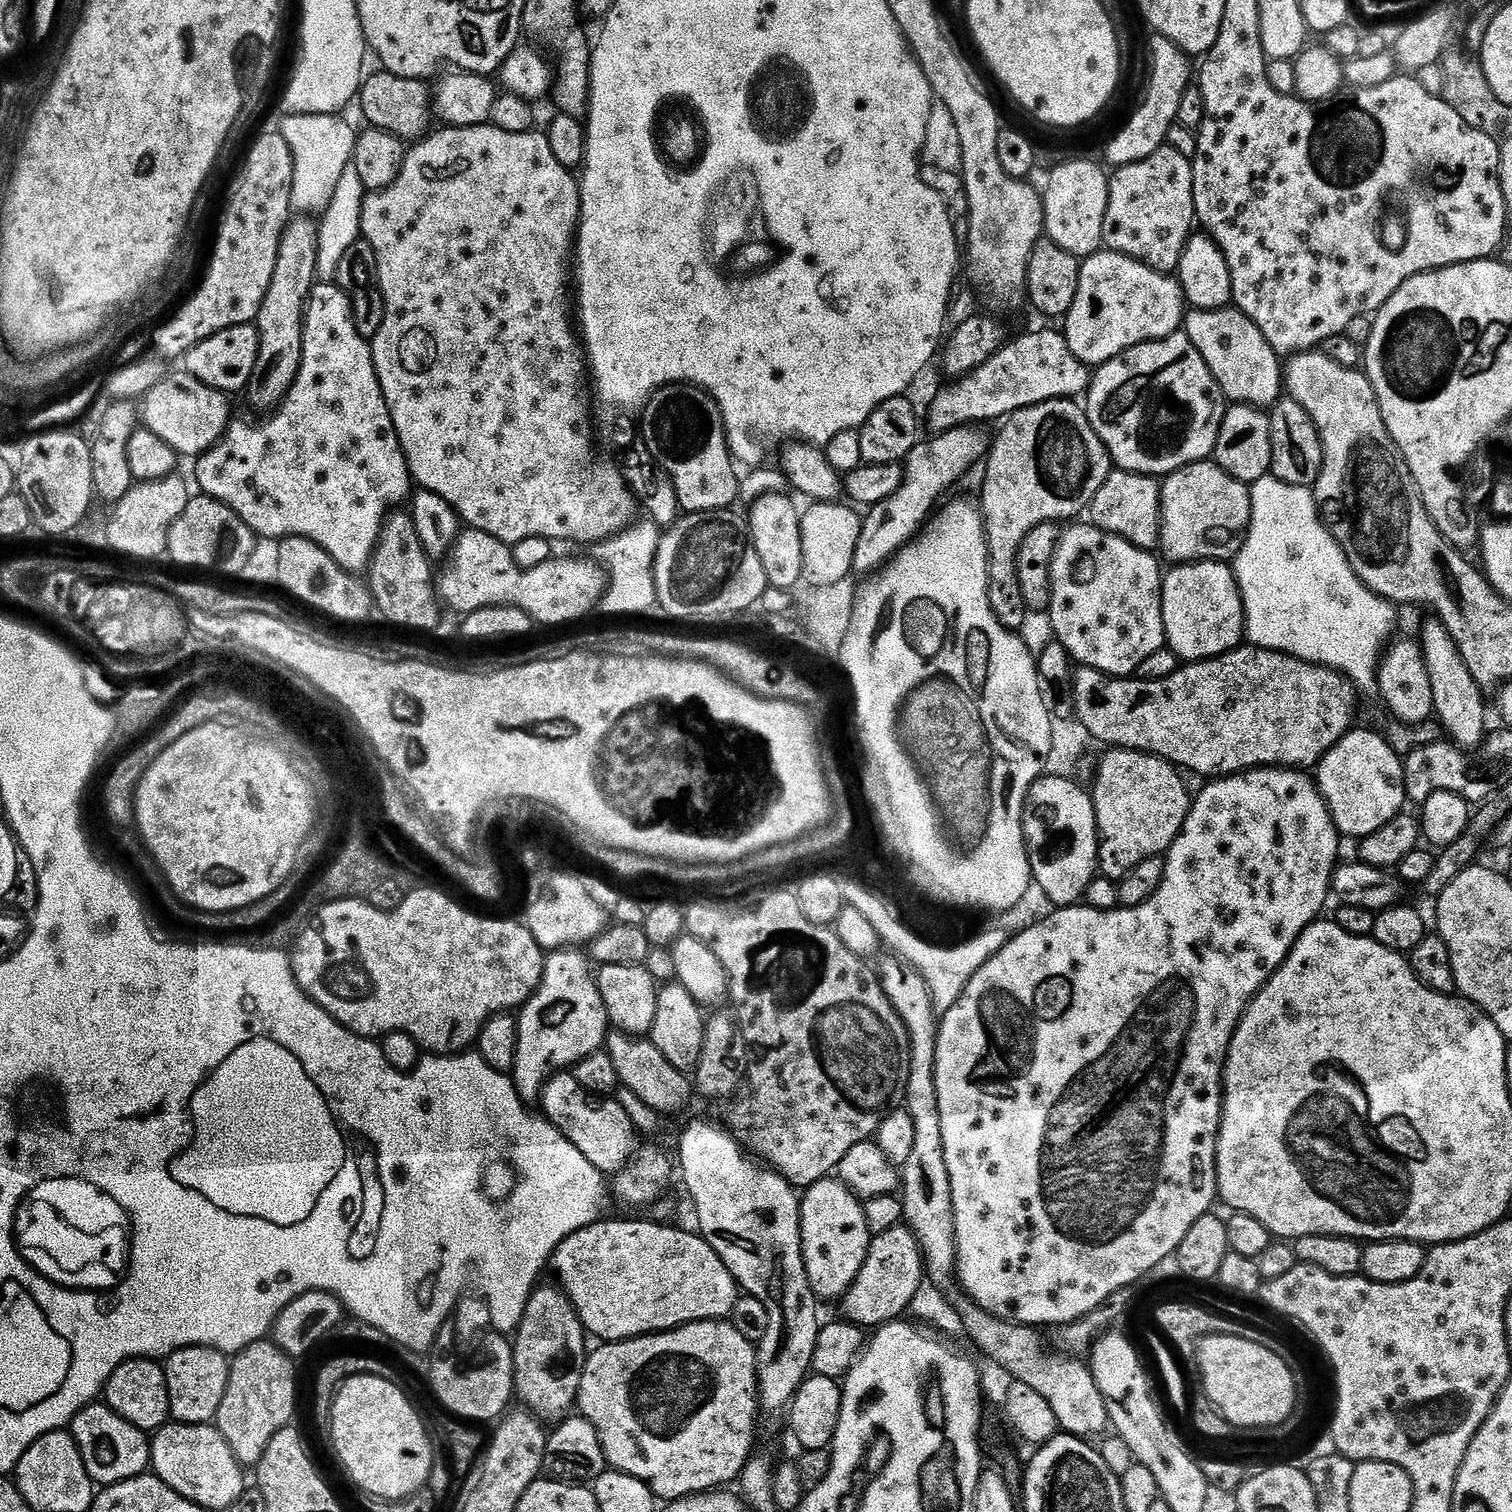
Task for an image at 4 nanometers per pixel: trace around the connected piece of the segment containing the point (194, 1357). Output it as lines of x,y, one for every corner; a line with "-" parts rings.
180,1348
167,1357
164,1373
168,1379
171,1419
182,1424
215,1421
218,1406
222,1406
226,1394
229,1367
229,1357
217,1348

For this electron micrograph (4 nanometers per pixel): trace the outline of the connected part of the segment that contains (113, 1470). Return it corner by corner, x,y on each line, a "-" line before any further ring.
93,1402
72,1419
70,1431
76,1439
82,1462
90,1474
93,1485
107,1486
143,1476
152,1463
152,1445
149,1437
126,1418
119,1416
107,1403

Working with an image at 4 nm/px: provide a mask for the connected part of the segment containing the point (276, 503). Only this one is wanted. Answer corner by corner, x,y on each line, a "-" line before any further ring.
317,283
313,287
308,310
304,314
304,357
300,373
294,386
288,391
288,397
268,419
272,420
266,421
261,428
255,428
254,425
247,424
246,421
238,420
238,418
231,421
223,439
195,461
196,480
200,483
199,491
233,508
242,518
242,522
246,522
246,526
250,526
257,537
264,539
265,536
268,540
279,542
285,536
301,536
314,542
322,550
326,550
326,554
330,554
330,558
334,558
334,562
338,562
338,566
342,566
347,572
363,573
363,568
365,571
372,563
372,557
380,543
380,533
384,531
385,520
393,510
403,505
400,503
404,499
405,503
413,495
414,481
412,473
408,470
408,460
404,457
396,427
390,418
390,410
386,406
382,386
378,382
378,374
372,361
372,345
362,334
358,334
352,317
352,304
348,301
348,295
340,289
339,284

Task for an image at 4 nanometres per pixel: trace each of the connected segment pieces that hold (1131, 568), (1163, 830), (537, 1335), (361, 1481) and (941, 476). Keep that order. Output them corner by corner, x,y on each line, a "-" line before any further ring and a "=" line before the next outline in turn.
1091,522
1085,524
1073,523
1073,528
1065,527
1060,534
1060,541
1056,547
1054,554
1054,562
1052,563
1052,601
1046,613
1047,619
1052,619
1052,632
1055,639
1064,647
1068,655
1072,657
1077,665
1093,668
1099,672
1103,672
1105,676
1113,678
1128,678
1133,674
1139,673
1142,662
1146,662
1146,658
1150,658
1150,654
1154,654
1158,649
1165,647
1164,639
1164,623
1162,622
1162,594
1160,593
1160,585
1162,583
1162,567
1161,561
1155,560
1153,553
1146,548
1134,546
1126,538
1115,536
1109,532
1103,532
1101,528
1097,528
=
1113,747
1100,760
1100,769
1096,772
1096,785
1091,785
1090,795
1092,797
1092,805
1096,811
1096,831
1102,837
1102,855
1098,860
1098,872
1105,880
1115,880
1117,882
1124,880
1138,866
1142,866
1142,862
1146,862
1146,858
1154,858
1155,856
1164,856
1172,843
1178,838
1178,834
1184,829
1184,823
1188,817
1188,811
1192,808
1193,797
1188,796
1188,788
1184,785
1181,769
1177,768
1169,760
1164,760
1161,756
1156,756
1153,752
1139,752
1137,748
1117,748
=
537,1287
526,1302
524,1317
514,1336
513,1350
515,1395
537,1420
559,1422
573,1411
584,1373
584,1340
584,1324
563,1288
=
355,1376
341,1386
332,1403
332,1444
361,1493
401,1500
429,1483
432,1444
414,1405
399,1384
377,1376
=
963,424
951,428
949,432
933,435
933,440
921,439
914,446
914,450
910,450
908,459
902,464
902,486
890,498
871,505
867,509
868,516
866,512
863,517
858,534
858,550
854,550
852,563
853,573
857,577
860,575
860,578
868,578
881,571
901,548
913,543
929,523
933,515
932,507
939,502
940,495
952,487
974,464
979,465
987,457
990,436
980,428
983,427

